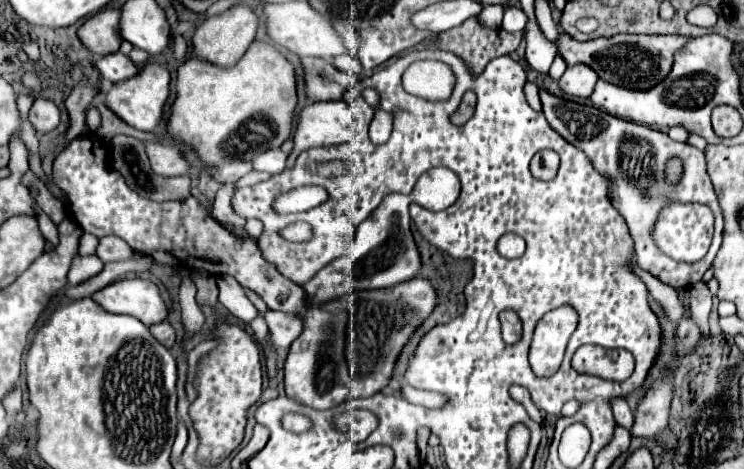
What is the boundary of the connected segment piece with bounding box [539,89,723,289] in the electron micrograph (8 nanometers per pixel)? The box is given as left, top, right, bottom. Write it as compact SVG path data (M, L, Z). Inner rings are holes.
M539 89L539 97L543 103L543 113L549 121L549 125L563 137L567 139L571 145L583 149L589 159L593 161L595 169L609 177L611 181L611 201L613 207L625 217L629 231L633 233L633 237L637 239L637 263L643 271L649 271L653 277L657 277L659 281L671 285L673 289L679 287L691 287L697 281L703 279L703 273L711 267L713 257L717 255L719 247L721 247L721 233L723 233L723 217L721 217L721 207L717 203L713 185L709 181L707 169L705 169L705 155L703 151L695 149L689 143L677 143L673 139L669 139L667 133L655 131L647 125L639 125L633 121L625 121L619 117L613 117L597 107L591 105L581 105L575 101L567 101L563 97L555 97L545 89ZM669 157L681 157L683 159L683 179L677 185L675 195L681 203L701 203L711 207L713 215L715 215L715 233L713 233L713 241L709 251L701 261L695 263L677 263L671 257L665 257L651 241L649 237L649 229L663 205L661 201L661 193L665 191L665 183L663 183L663 163Z

